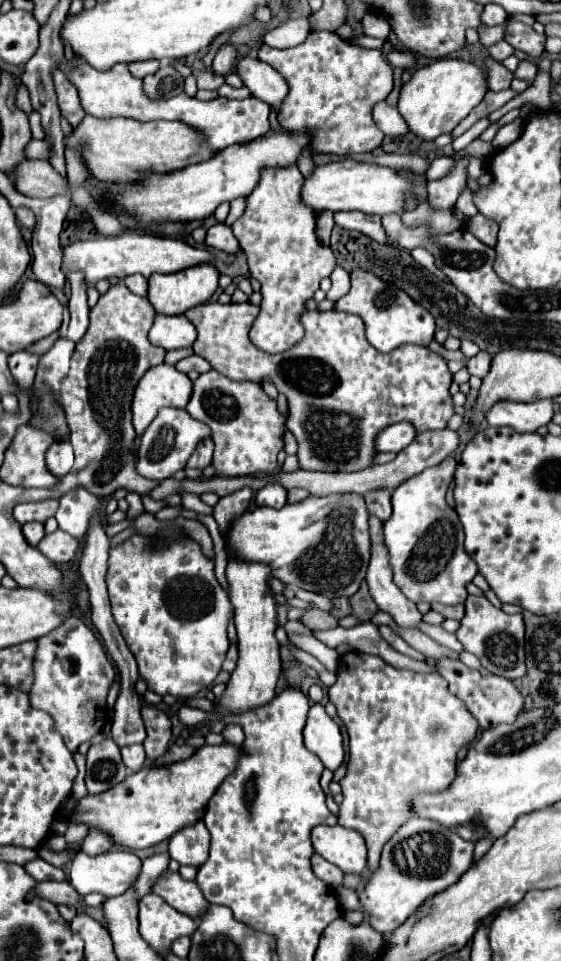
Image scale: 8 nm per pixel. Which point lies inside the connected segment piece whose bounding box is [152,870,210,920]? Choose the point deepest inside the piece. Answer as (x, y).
(184, 896)

